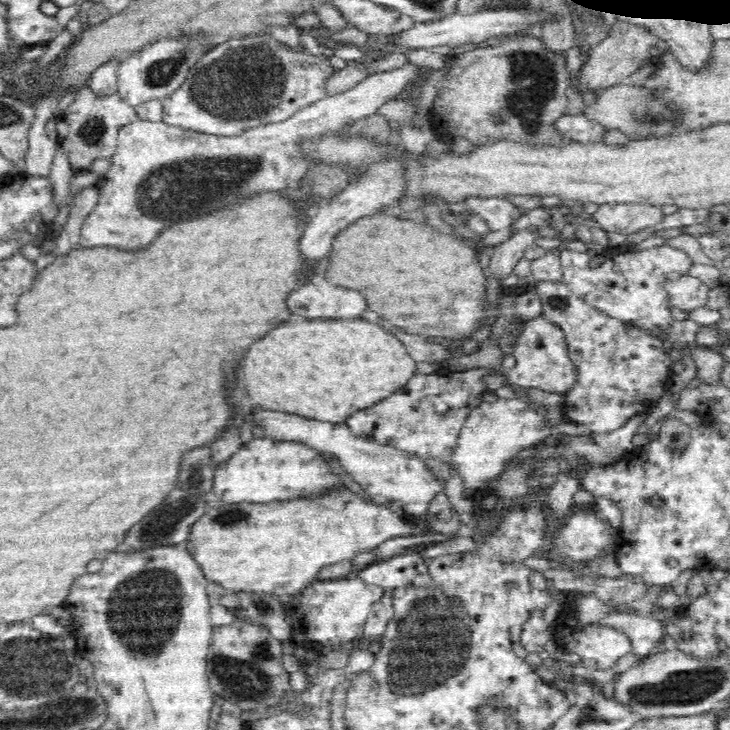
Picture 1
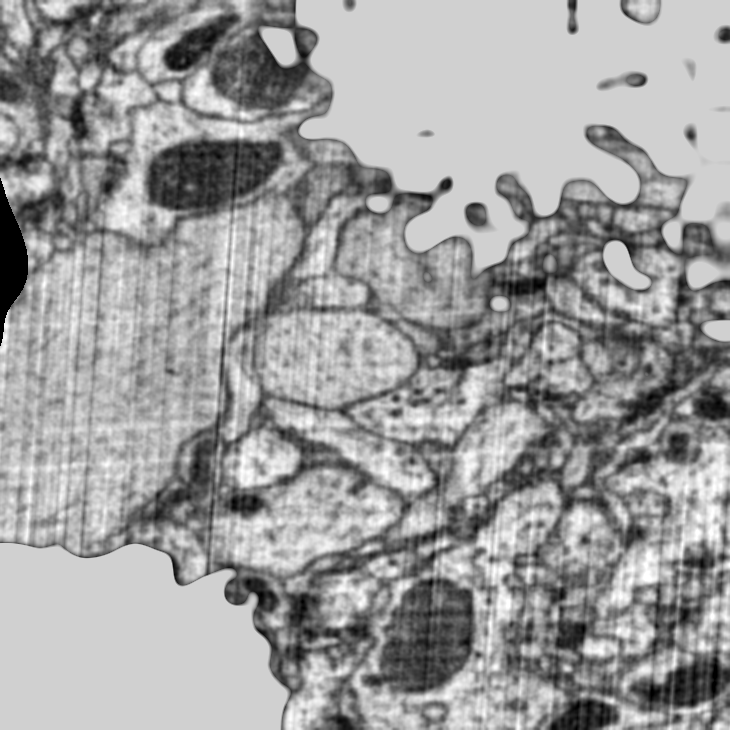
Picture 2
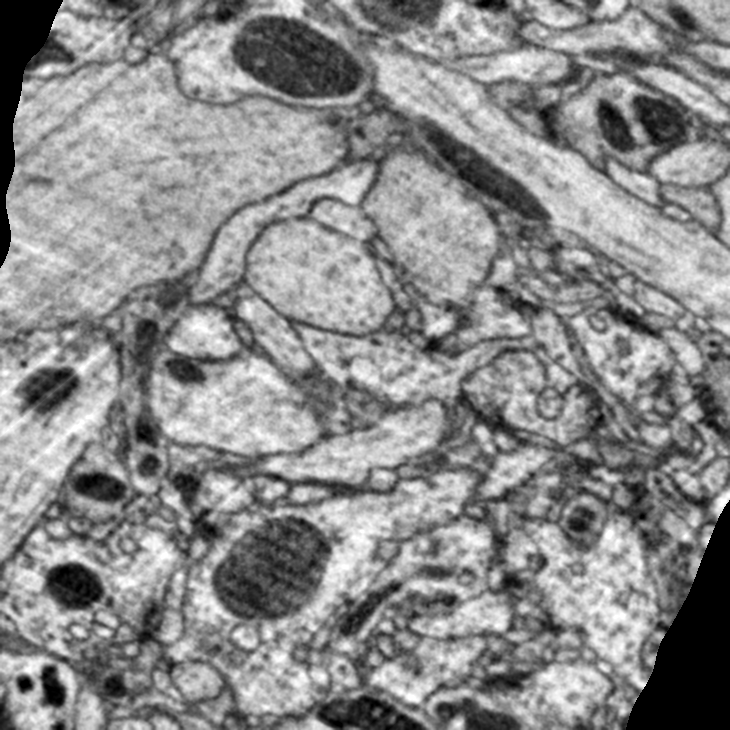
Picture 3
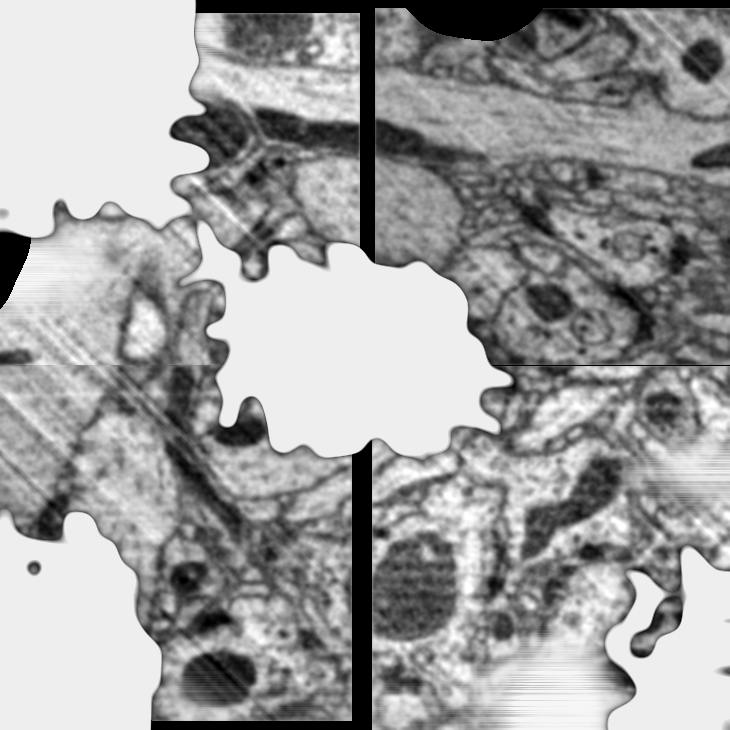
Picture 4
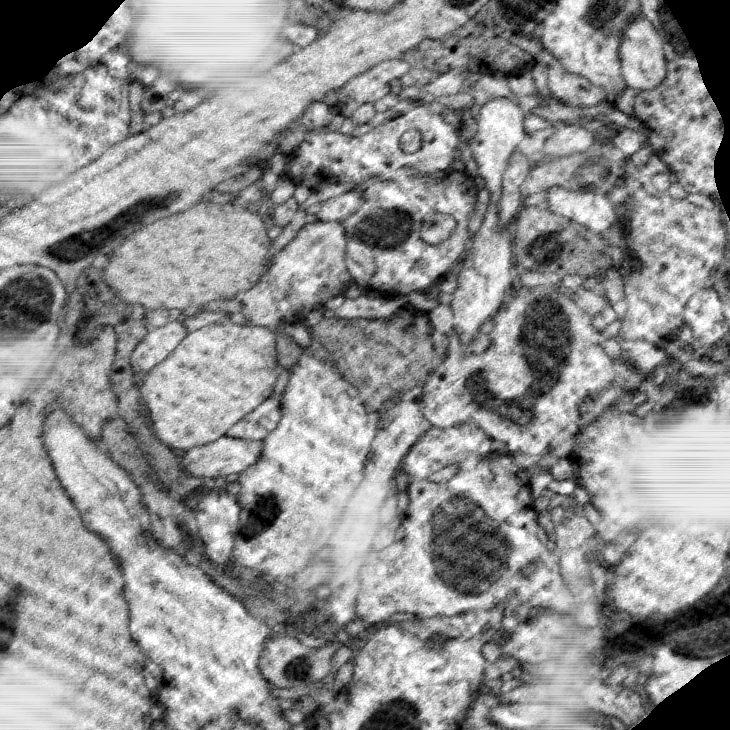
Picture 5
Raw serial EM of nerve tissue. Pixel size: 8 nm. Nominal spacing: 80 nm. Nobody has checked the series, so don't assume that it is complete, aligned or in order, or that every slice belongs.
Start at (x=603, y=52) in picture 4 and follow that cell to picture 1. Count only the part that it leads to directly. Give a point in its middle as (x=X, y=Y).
(x=628, y=47)

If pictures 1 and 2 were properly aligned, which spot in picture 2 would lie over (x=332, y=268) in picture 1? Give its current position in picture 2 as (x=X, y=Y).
(x=343, y=257)

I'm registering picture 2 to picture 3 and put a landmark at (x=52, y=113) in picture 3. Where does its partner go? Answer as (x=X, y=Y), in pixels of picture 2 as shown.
(x=19, y=339)

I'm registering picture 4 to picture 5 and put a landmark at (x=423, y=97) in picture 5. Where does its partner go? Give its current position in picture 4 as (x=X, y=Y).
(x=661, y=220)

